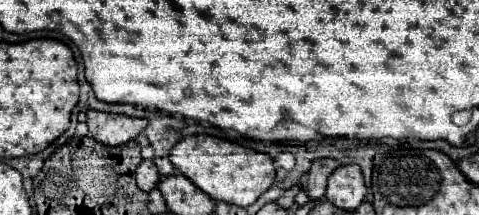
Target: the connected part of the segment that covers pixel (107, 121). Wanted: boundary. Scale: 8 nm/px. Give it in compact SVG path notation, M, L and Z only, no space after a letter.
M88 111L86 115L90 137L110 147L134 141L148 125L148 119L136 119L126 115L112 115L100 111Z

